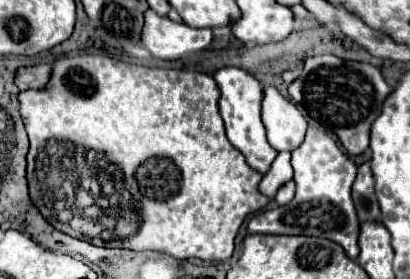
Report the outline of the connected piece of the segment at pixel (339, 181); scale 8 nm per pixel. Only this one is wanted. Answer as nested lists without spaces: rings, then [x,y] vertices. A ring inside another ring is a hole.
[[[308,128],[304,144],[292,152],[292,168],[296,176],[296,198],[280,208],[264,210],[248,222],[250,234],[300,234],[320,236],[340,244],[350,260],[358,258],[360,224],[350,198],[358,166],[338,148],[326,130]]]

